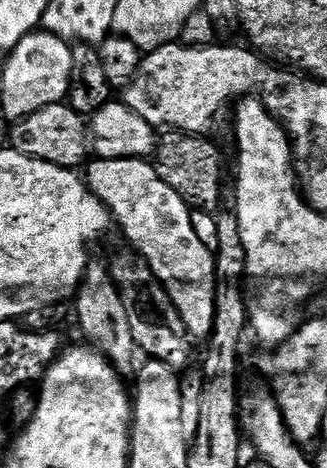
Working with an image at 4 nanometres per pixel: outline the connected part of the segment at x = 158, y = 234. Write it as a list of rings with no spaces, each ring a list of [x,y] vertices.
[[[145,158],[128,160],[90,159],[87,164],[89,189],[102,200],[116,225],[125,231],[137,255],[151,266],[153,275],[168,292],[194,341],[208,341],[213,335],[217,294],[217,261],[214,249],[203,246],[195,234],[193,212],[185,199],[169,185]]]

